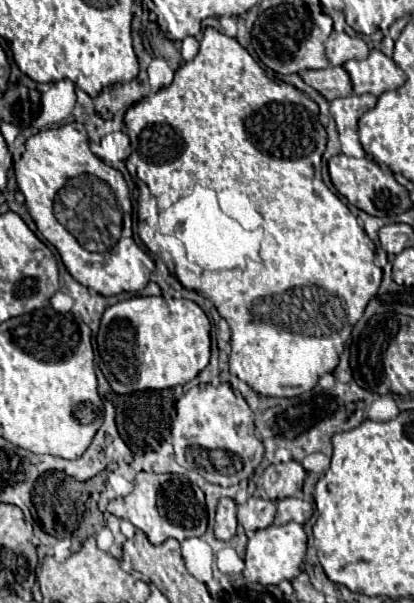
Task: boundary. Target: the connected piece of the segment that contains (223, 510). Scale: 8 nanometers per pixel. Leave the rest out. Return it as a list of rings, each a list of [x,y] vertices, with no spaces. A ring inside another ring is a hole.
[[[221,498],[215,518],[215,538],[229,540],[237,530],[237,504],[231,498]]]

